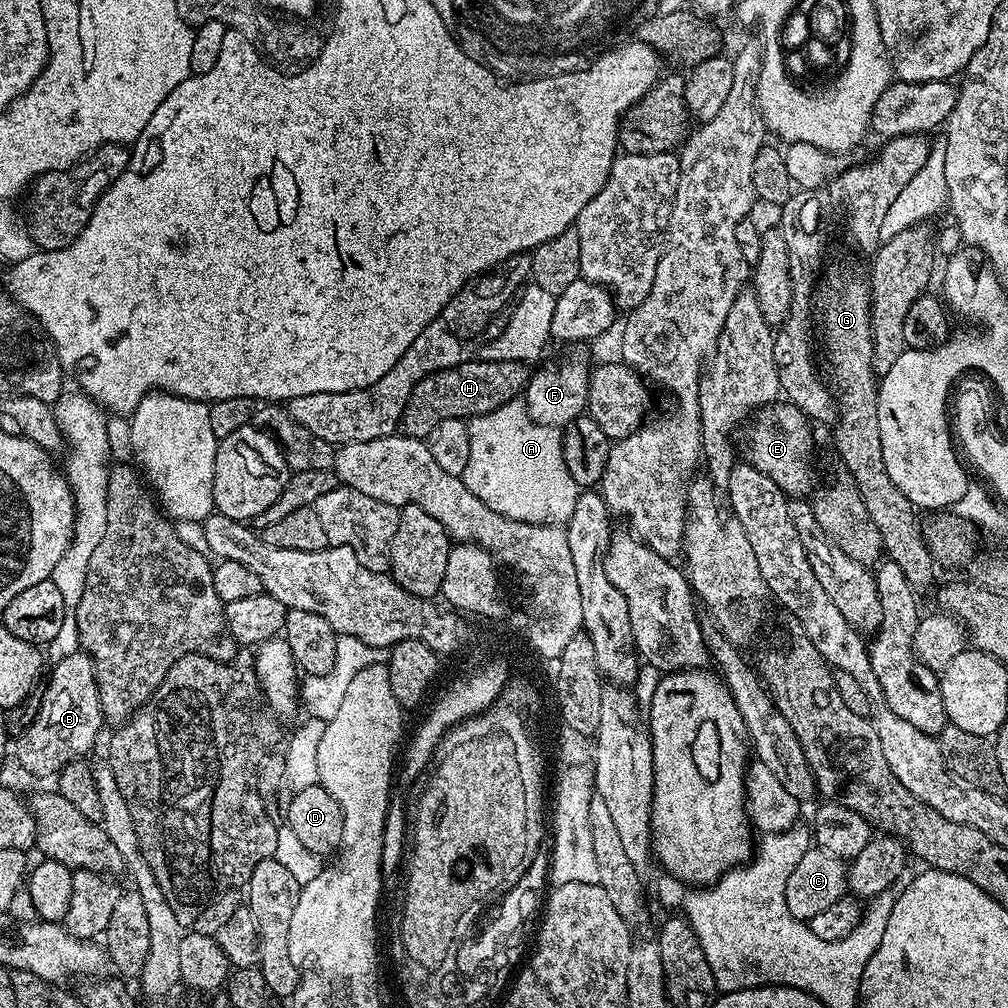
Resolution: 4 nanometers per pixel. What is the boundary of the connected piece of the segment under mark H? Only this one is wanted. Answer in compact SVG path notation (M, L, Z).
M477 358L465 359L463 362L454 365L453 368L447 368L441 372L432 372L426 378L412 387L410 398L404 407L404 413L400 419L399 431L405 436L414 436L417 438L426 438L438 422L447 420L467 421L473 416L481 416L487 412L498 410L504 404L511 404L528 387L528 377L530 375L529 365L522 360L486 360Z

